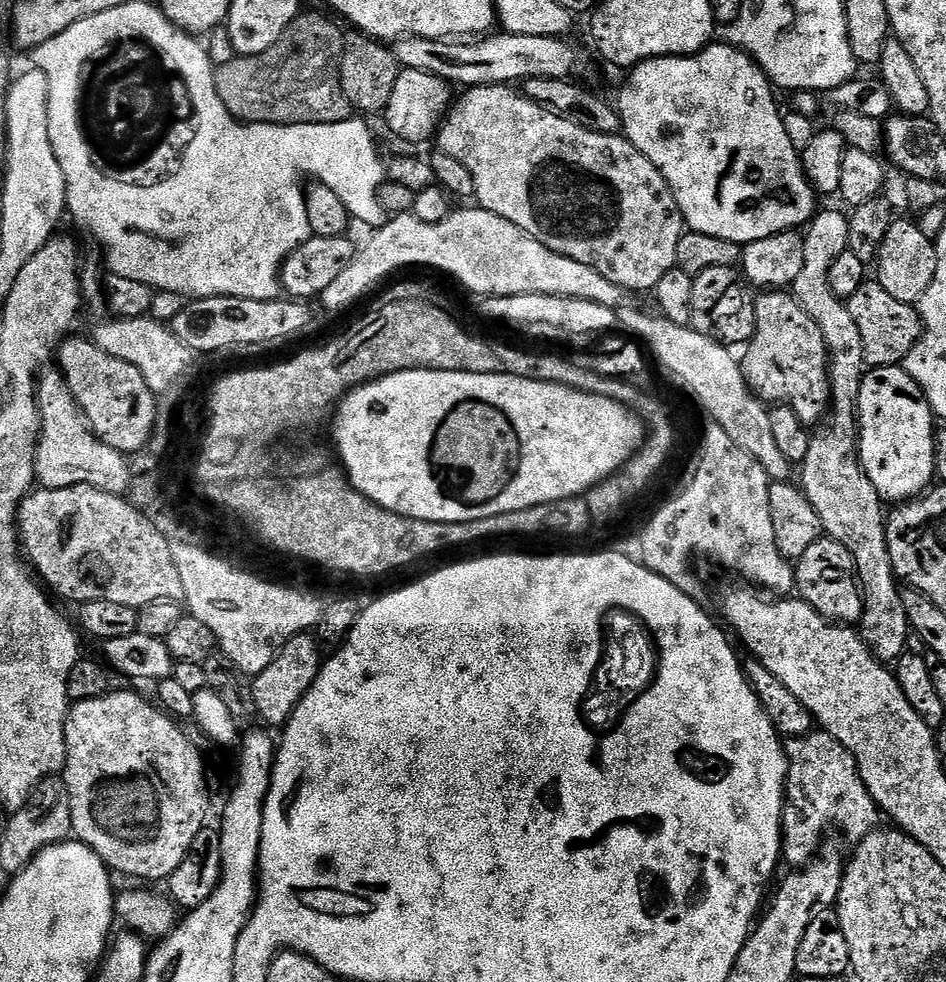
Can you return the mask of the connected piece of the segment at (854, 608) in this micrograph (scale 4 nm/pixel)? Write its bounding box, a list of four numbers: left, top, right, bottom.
[794,538,864,626]

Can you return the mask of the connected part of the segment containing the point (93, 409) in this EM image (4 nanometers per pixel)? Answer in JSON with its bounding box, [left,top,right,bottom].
[58,335,158,454]

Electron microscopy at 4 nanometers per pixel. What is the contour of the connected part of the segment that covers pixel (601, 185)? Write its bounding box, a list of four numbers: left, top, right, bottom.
[438,84,686,294]

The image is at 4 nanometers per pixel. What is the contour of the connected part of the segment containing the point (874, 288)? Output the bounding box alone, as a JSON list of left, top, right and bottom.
[846,282,924,369]

